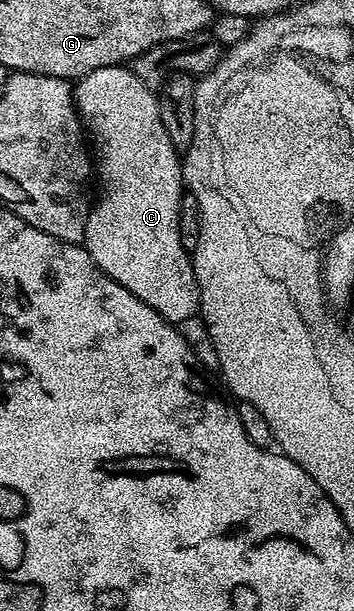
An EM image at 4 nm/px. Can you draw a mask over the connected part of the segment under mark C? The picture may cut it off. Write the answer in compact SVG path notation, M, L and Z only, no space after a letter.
M120 65L84 75L73 94L79 118L89 132L97 156L97 198L85 225L82 246L110 279L129 289L133 297L149 305L162 319L176 325L184 323L199 310L199 283L195 280L192 256L181 245L178 232L179 206L185 192L181 155L161 123L156 92L150 91L135 76L134 70Z

